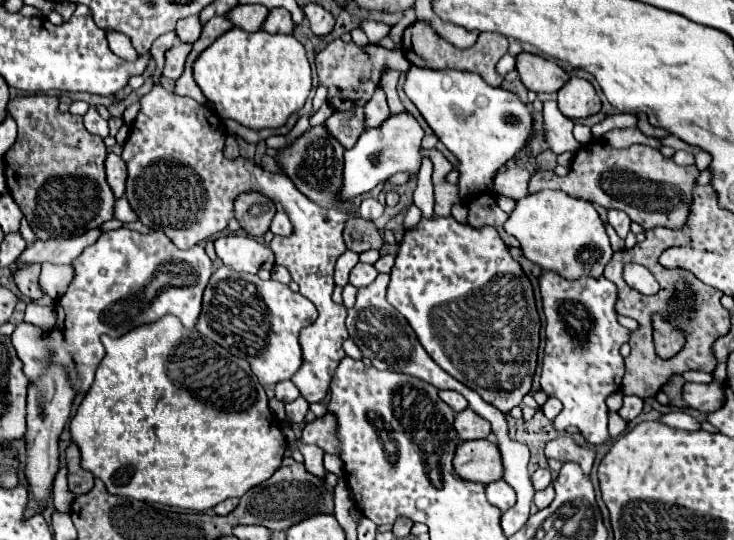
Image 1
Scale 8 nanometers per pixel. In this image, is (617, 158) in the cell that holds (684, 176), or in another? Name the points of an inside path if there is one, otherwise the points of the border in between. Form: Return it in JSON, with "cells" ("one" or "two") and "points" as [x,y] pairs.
{"cells":"one","points":[[677,179]]}

